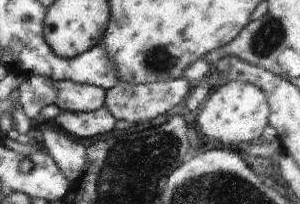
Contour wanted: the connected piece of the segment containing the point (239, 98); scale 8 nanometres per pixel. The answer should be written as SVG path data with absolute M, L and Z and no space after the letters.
M241 81L219 82L214 87L206 99L200 105L199 110L194 115L200 131L211 141L215 139L225 145L238 145L239 143L257 143L261 140L265 129L269 126L270 108L267 95L254 84Z

